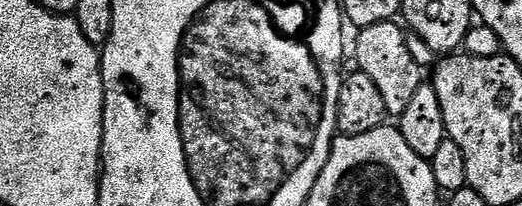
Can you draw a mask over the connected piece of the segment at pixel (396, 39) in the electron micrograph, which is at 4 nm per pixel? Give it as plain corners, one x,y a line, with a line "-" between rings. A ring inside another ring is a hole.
394,20
373,23
369,27
358,30
359,38
355,41
355,61
358,72
369,75
373,79
377,91
381,91
381,99
385,99
385,107
392,118
397,119
409,107
417,87
425,83
424,70
420,69
417,59
409,55
407,33
402,24

